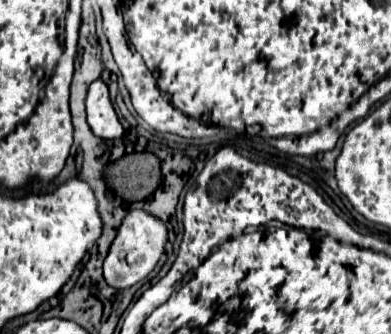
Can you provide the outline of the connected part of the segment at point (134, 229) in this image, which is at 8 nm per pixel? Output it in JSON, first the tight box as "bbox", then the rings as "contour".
{"bbox":[103,208,169,290],"contour":[[[129,208],[121,226],[117,228],[117,236],[115,236],[115,240],[109,248],[109,254],[103,262],[103,276],[105,276],[107,284],[123,290],[123,288],[129,288],[129,286],[137,284],[147,274],[151,274],[155,264],[163,256],[167,234],[169,232],[167,232],[167,226],[165,226],[163,220],[159,220],[151,212]]]}

